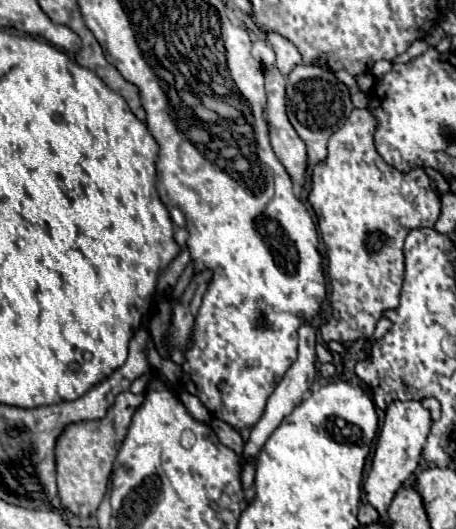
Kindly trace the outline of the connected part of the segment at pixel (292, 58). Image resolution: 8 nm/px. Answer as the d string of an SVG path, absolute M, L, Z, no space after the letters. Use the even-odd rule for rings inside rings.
M267 34L265 36L269 40L269 44L273 46L275 54L277 54L277 68L281 70L283 76L289 76L289 72L301 64L301 56L299 56L299 50L289 42L289 40L283 40L283 36L279 34Z

